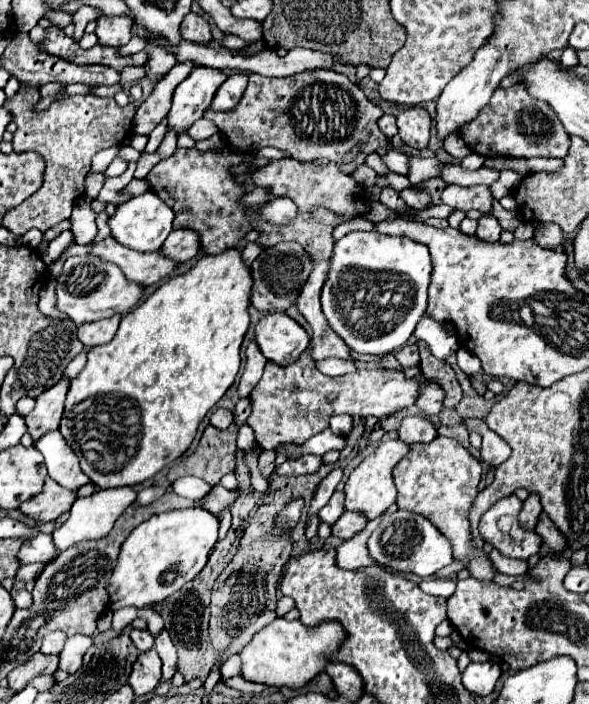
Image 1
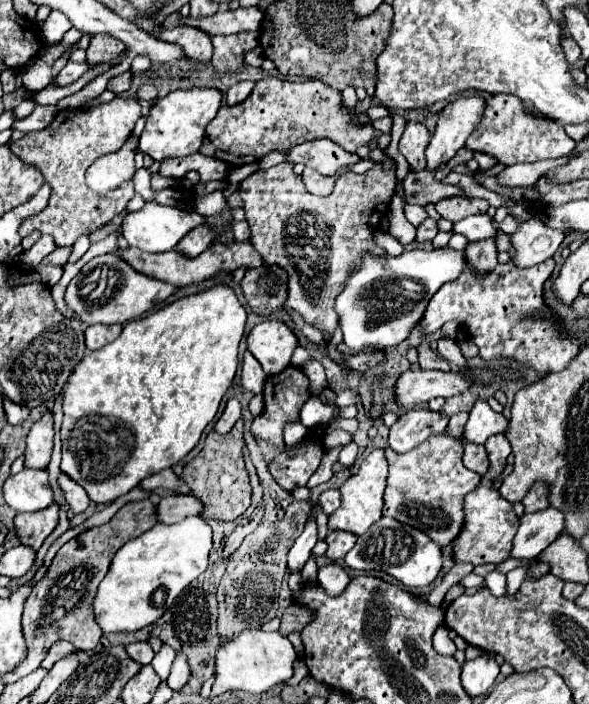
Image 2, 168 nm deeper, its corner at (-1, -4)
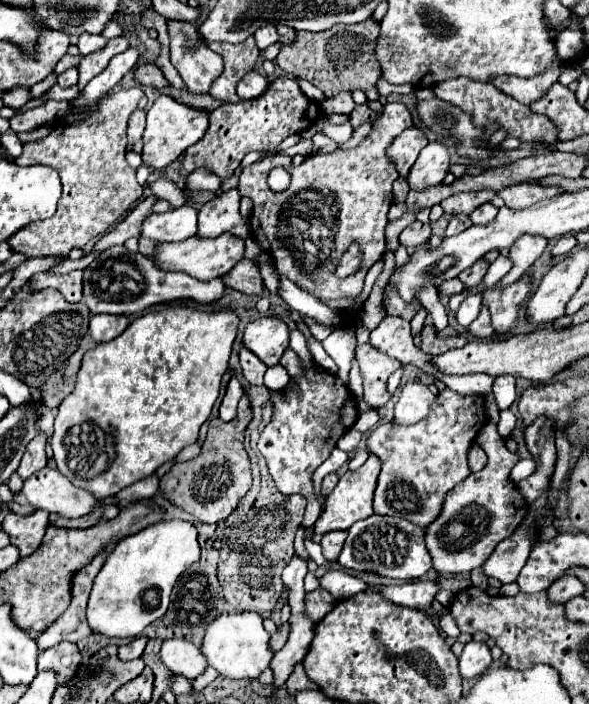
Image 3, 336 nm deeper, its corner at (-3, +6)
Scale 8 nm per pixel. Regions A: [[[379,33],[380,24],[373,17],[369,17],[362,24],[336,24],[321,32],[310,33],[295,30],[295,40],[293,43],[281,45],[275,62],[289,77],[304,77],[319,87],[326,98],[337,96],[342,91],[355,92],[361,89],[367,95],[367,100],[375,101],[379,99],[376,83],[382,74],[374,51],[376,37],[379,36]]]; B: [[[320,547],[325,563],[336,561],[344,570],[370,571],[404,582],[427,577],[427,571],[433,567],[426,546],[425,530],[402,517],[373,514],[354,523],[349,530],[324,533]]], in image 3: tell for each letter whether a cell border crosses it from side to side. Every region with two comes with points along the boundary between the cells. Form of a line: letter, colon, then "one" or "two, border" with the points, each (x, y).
A: one
B: two, border (348, 530), (337, 558), (338, 561)

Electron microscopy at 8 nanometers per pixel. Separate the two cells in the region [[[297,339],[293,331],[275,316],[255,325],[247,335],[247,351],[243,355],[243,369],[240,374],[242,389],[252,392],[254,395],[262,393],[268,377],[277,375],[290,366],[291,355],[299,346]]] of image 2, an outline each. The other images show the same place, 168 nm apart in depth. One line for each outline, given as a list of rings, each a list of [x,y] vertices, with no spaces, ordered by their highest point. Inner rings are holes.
[[[275,316],[255,325],[247,335],[247,351],[259,361],[268,377],[290,366],[291,355],[299,346],[297,336]]]
[[[245,351],[243,355],[242,368],[240,374],[242,389],[254,395],[262,393],[268,376],[263,372],[259,361],[249,351]]]

